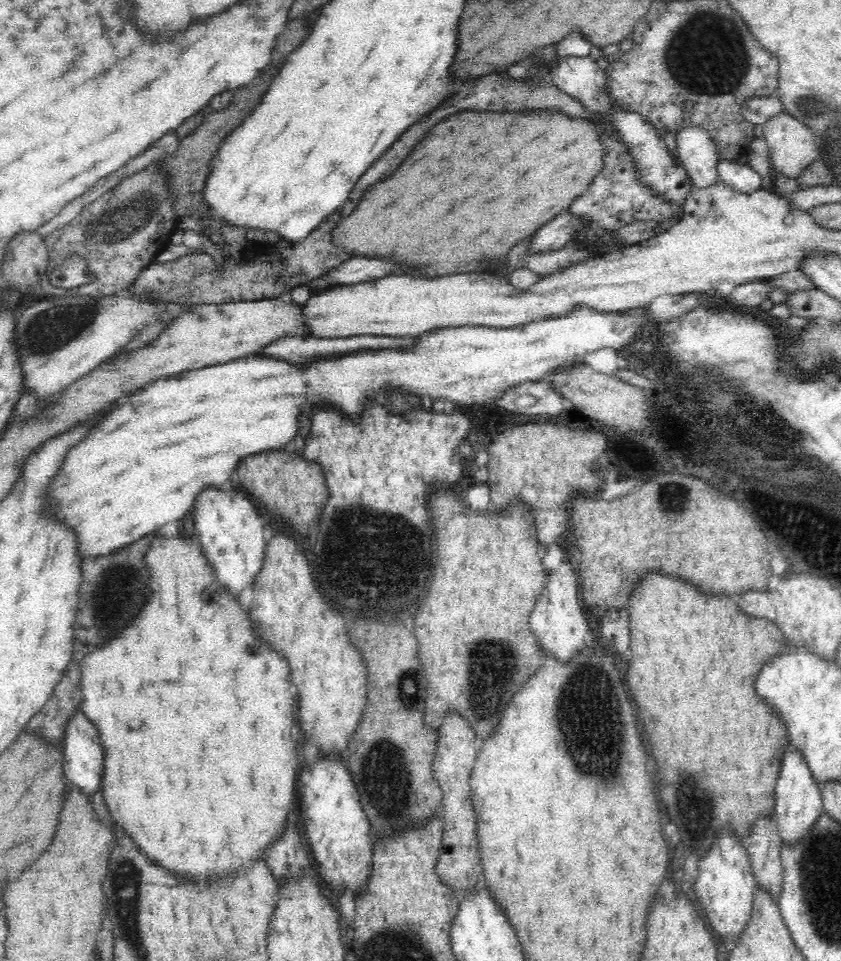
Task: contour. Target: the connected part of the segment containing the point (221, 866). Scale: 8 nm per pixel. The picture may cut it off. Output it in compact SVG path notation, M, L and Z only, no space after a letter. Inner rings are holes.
M178 532L178 534L174 534L174 536L156 534L156 536L150 540L150 544L148 544L148 548L146 548L146 552L144 552L144 556L142 556L142 566L144 566L144 570L148 572L146 588L150 590L150 594L146 596L146 600L144 600L144 604L140 606L138 614L136 614L130 622L126 622L124 628L122 628L120 632L112 634L112 636L110 636L106 642L102 642L100 646L92 648L79 662L80 688L82 693L80 708L84 711L84 715L96 725L100 735L104 753L103 775L101 776L102 796L109 812L109 818L114 825L117 826L119 832L128 832L142 853L148 855L150 859L154 859L156 863L164 862L164 867L167 868L167 870L170 870L168 866L172 866L172 870L188 870L188 874L216 874L216 870L228 870L228 866L238 866L240 862L248 862L248 860L256 854L256 850L262 850L268 842L274 840L276 834L280 834L280 832L284 830L283 826L286 824L286 820L288 820L288 817L290 817L292 813L295 813L294 808L296 808L297 799L295 794L295 782L296 770L298 770L298 768L296 765L295 742L292 739L292 726L295 726L295 724L294 696L292 696L292 692L290 692L290 664L288 664L288 660L286 660L284 656L280 656L280 654L272 648L270 642L266 642L266 640L262 640L262 638L256 636L256 624L254 624L254 620L252 620L250 614L244 610L244 606L238 602L239 598L228 589L228 585L218 582L216 571L214 571L212 563L208 561L208 557L204 555L204 549L202 549L202 545L200 545L200 541L198 541L195 535L190 538L190 536L186 536L184 532Z

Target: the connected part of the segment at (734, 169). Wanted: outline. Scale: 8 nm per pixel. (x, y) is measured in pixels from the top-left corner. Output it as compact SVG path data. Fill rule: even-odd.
M720 158L718 175L724 184L739 193L752 194L767 186L765 178L756 173L751 166L738 161Z

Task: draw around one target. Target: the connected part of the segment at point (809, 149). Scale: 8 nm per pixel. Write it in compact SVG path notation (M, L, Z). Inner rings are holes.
M784 110L764 122L763 131L769 160L776 173L794 179L805 166L819 158L812 132Z

